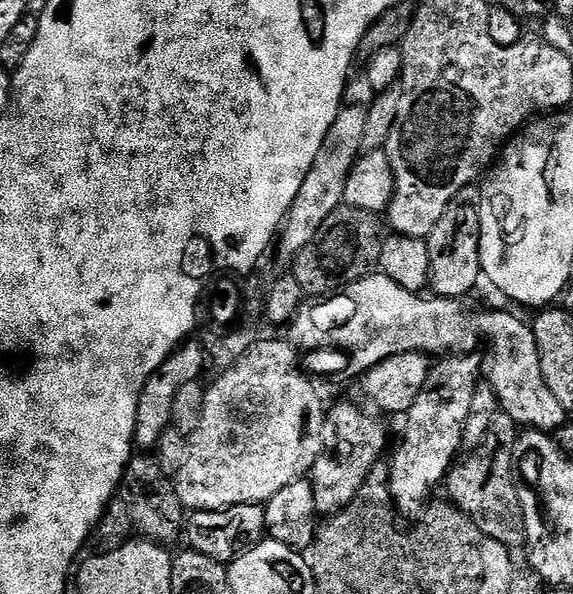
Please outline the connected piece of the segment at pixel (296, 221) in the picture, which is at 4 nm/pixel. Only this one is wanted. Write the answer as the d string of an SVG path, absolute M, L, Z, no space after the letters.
M346 104L338 113L335 123L331 123L331 131L327 131L327 139L323 139L323 147L319 147L319 155L315 155L315 163L311 163L311 171L307 171L307 179L303 179L303 187L299 187L299 195L295 195L295 203L291 203L285 224L279 230L279 240L275 245L275 253L286 259L292 259L315 239L319 227L327 223L327 215L341 208L347 189L347 175L351 175L354 163L363 150L363 127L367 124L367 115L362 106Z

